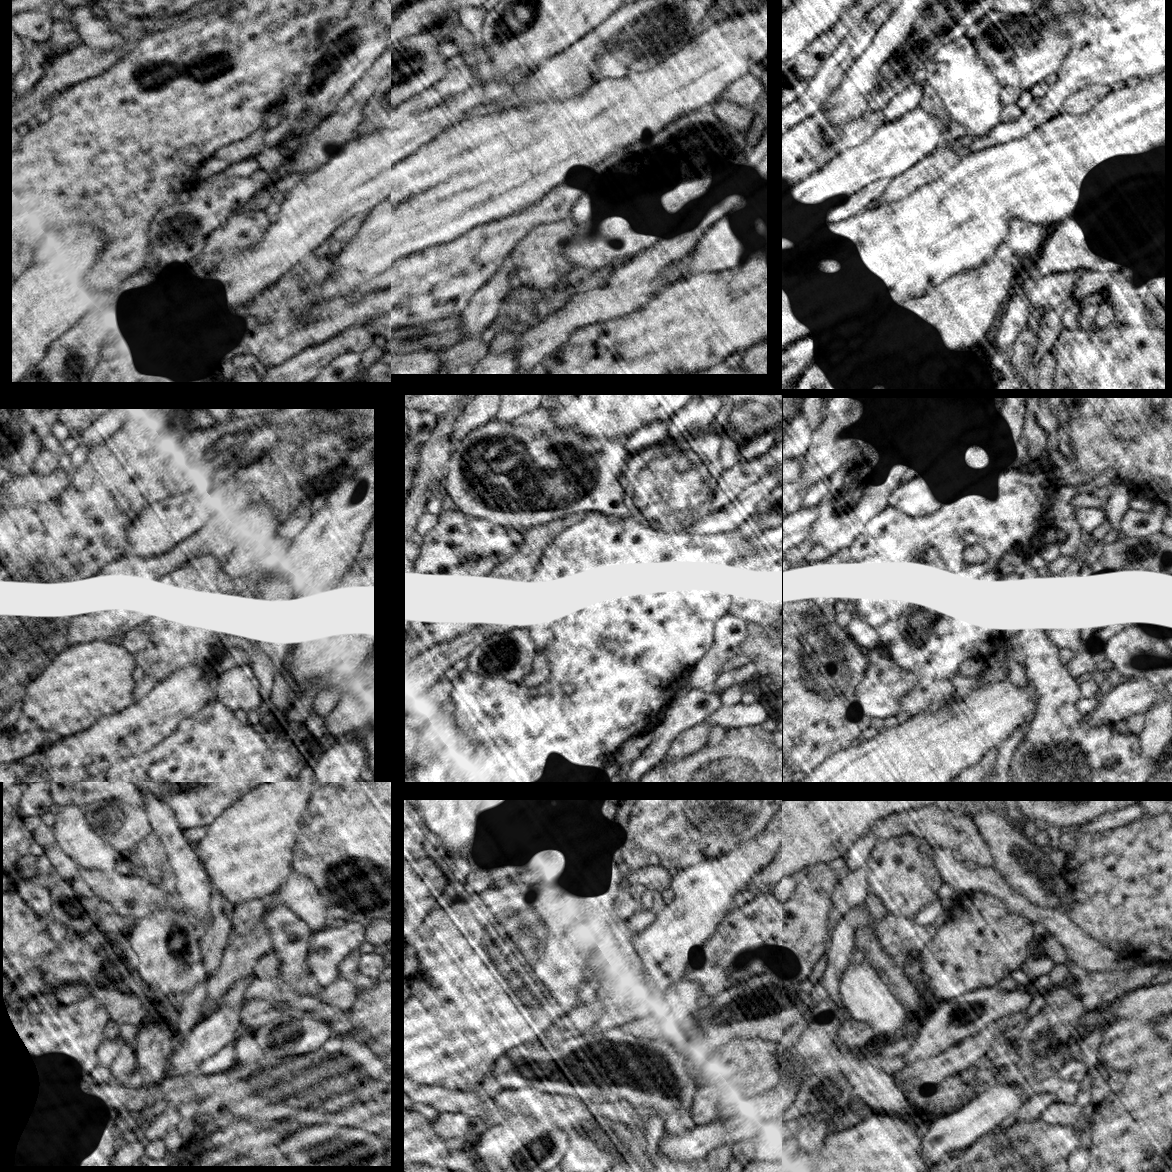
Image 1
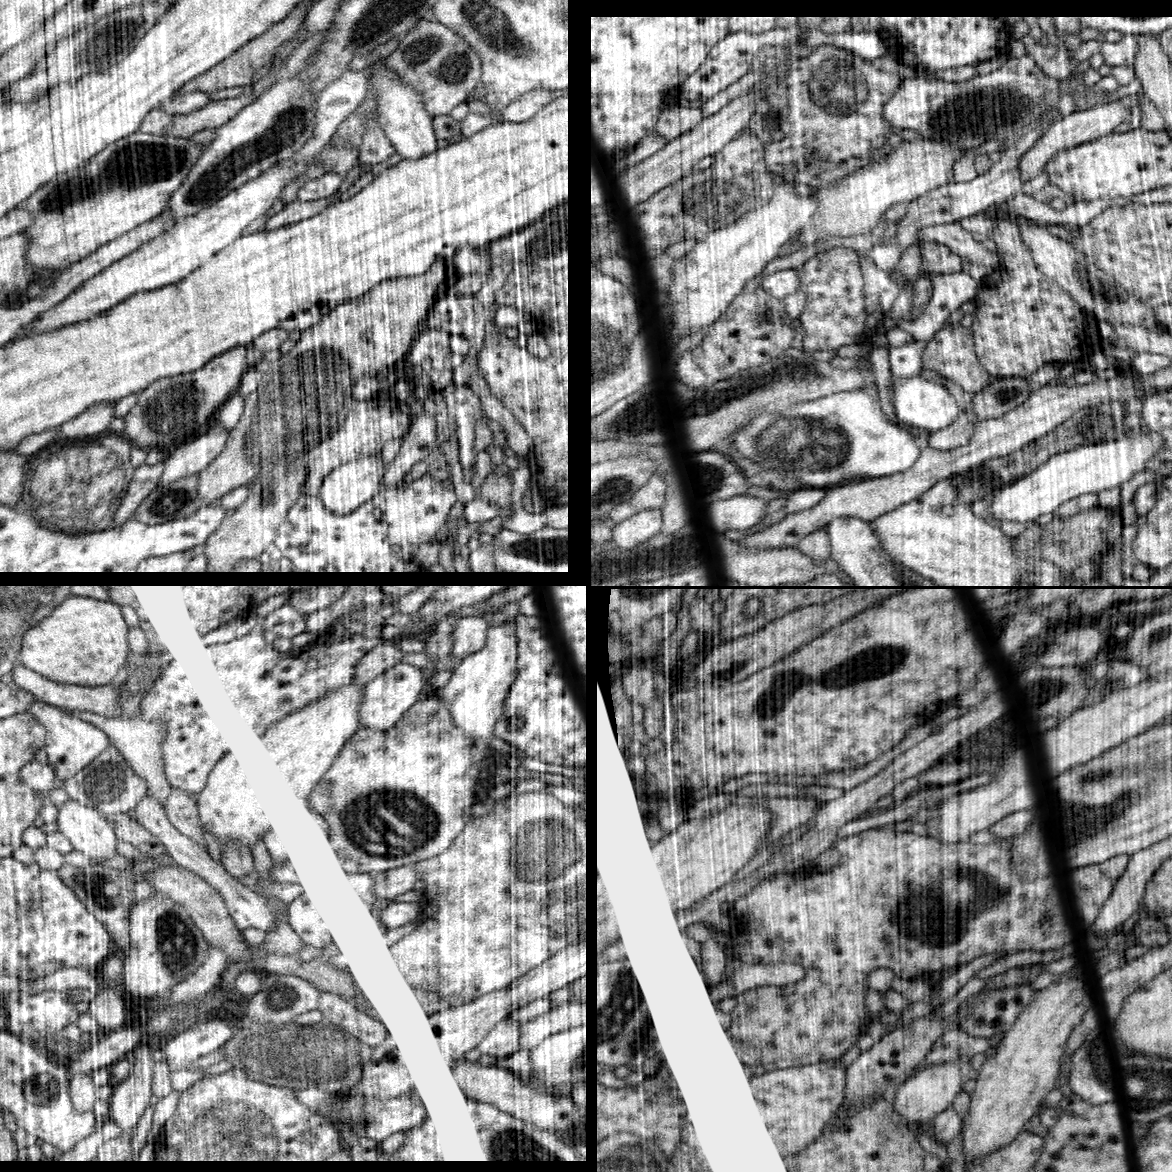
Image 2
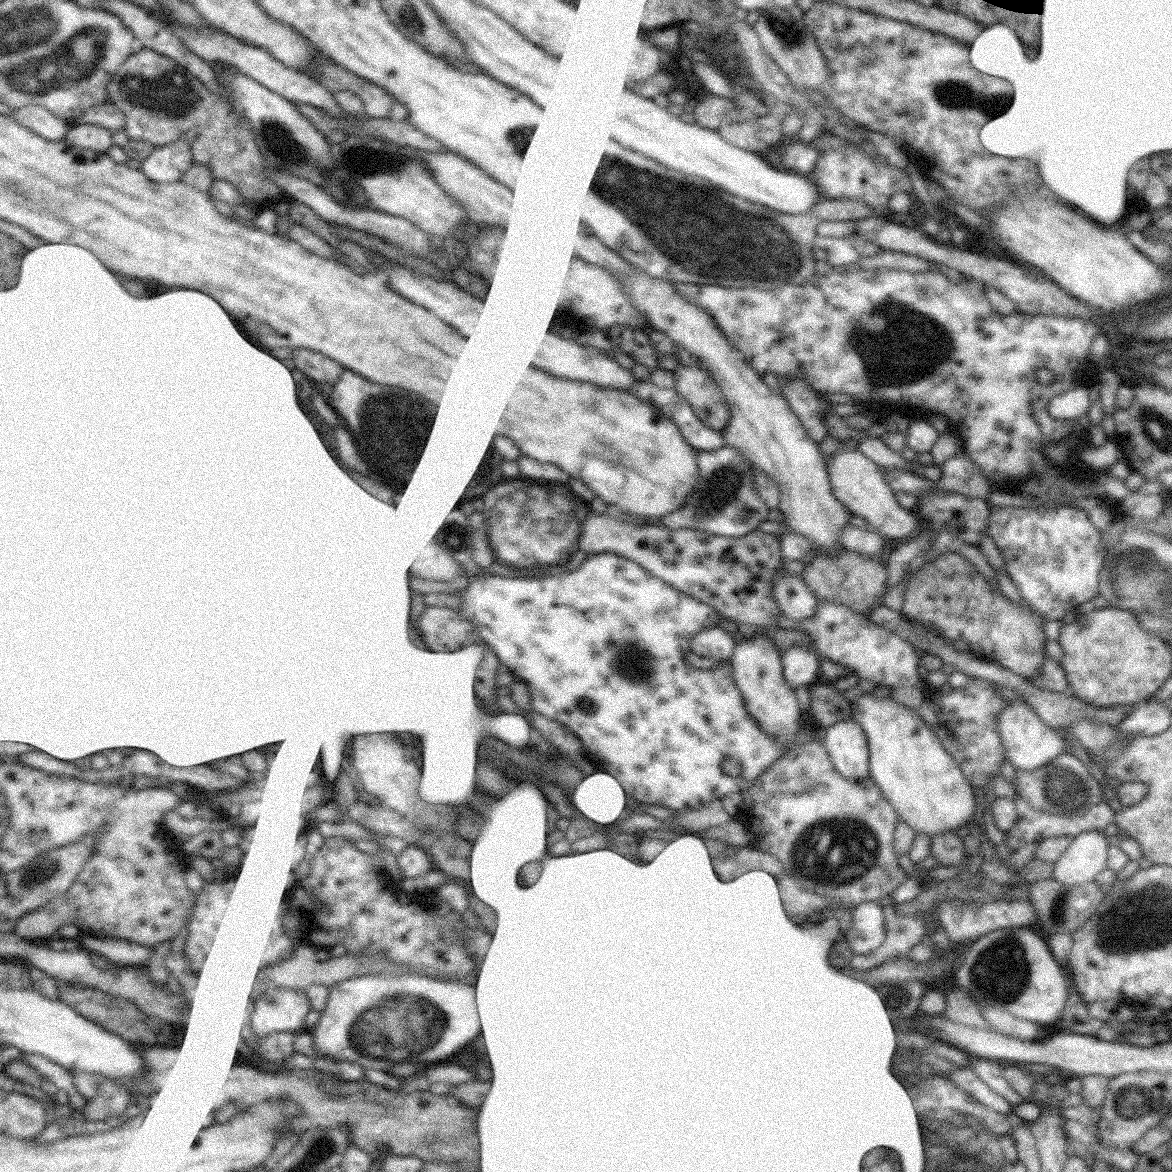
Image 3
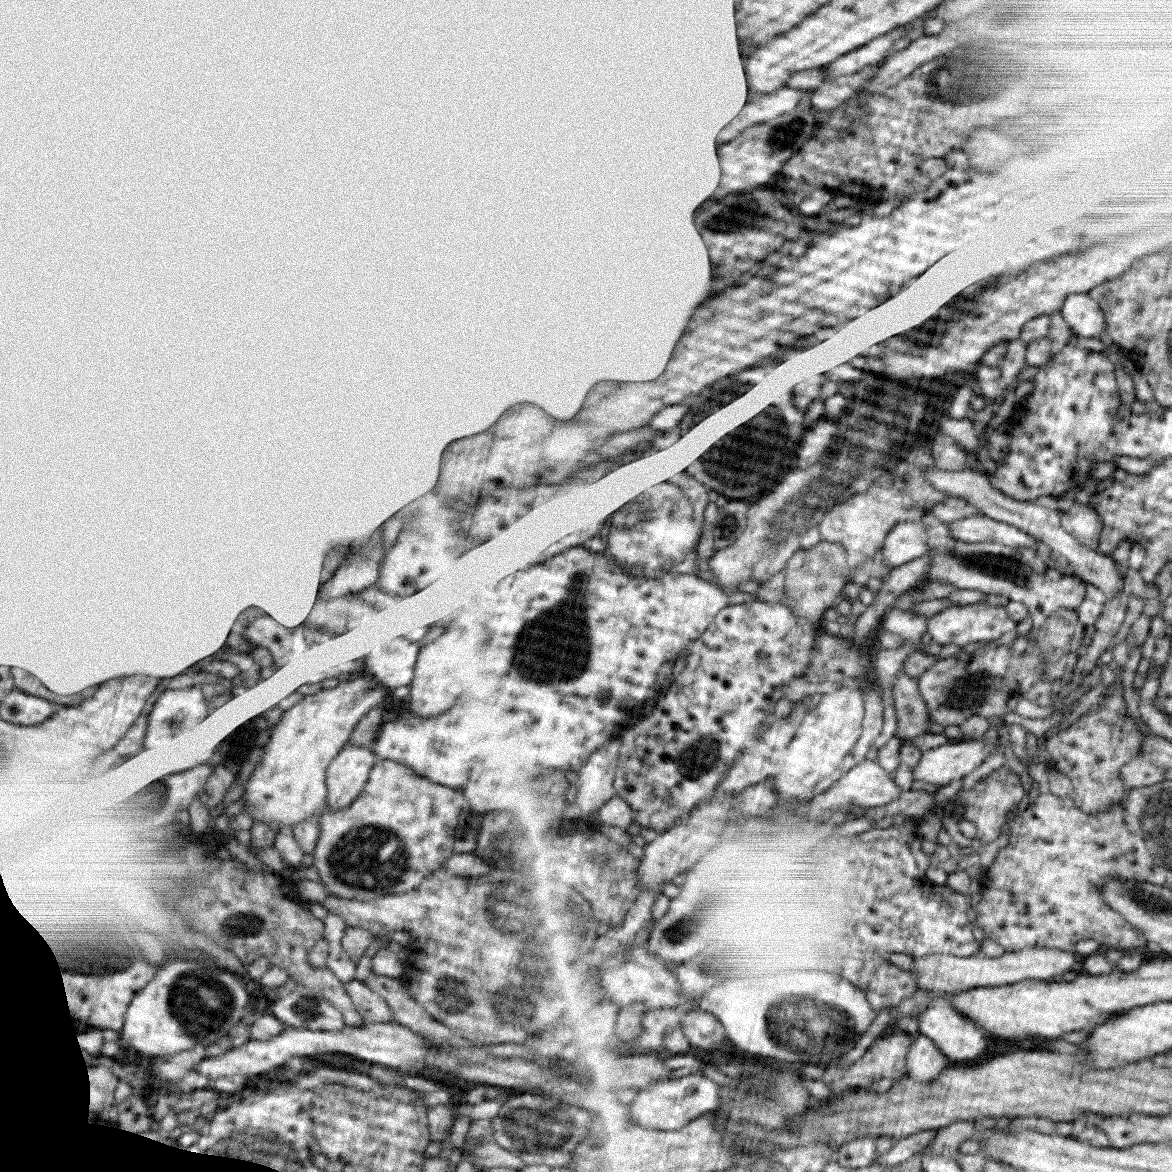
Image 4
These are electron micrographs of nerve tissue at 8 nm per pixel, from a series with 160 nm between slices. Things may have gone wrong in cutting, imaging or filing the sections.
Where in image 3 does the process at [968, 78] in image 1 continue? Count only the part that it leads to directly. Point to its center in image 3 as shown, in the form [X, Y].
[168, 164]

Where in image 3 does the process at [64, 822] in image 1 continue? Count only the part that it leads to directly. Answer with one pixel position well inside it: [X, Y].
[1085, 858]

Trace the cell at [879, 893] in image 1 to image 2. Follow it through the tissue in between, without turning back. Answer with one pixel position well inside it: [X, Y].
[936, 258]

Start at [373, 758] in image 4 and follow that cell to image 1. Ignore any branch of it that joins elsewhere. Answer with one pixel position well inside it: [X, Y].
[340, 769]

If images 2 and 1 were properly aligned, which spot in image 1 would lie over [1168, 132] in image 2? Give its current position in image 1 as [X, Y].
[1152, 731]

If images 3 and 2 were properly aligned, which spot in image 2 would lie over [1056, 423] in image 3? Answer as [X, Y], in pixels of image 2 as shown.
[772, 986]

